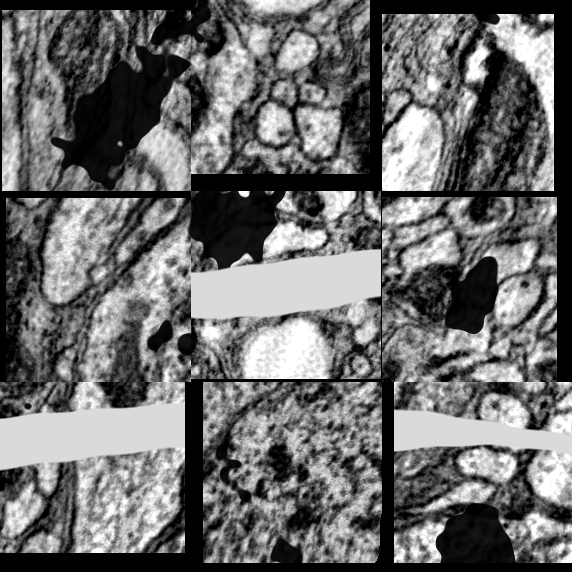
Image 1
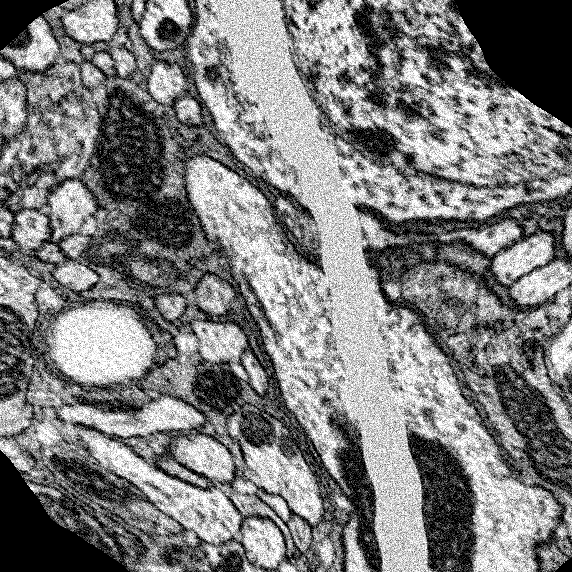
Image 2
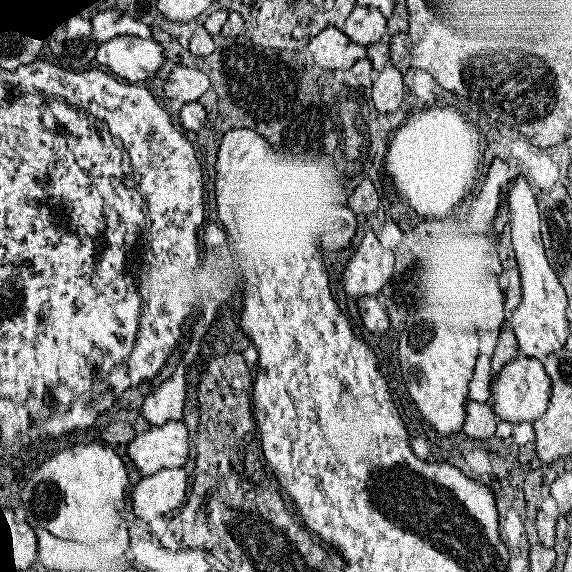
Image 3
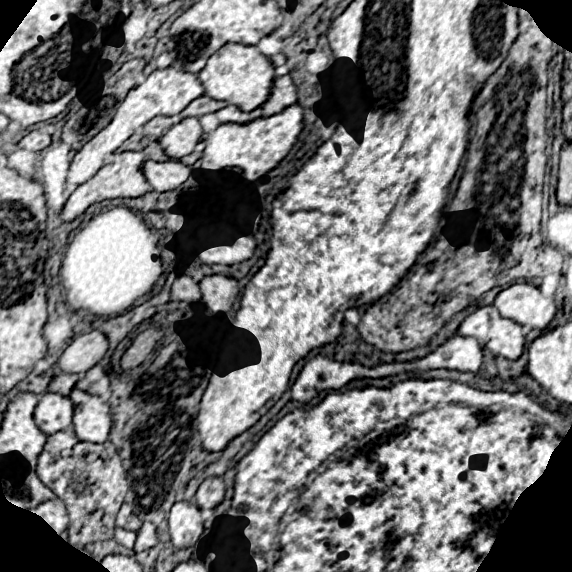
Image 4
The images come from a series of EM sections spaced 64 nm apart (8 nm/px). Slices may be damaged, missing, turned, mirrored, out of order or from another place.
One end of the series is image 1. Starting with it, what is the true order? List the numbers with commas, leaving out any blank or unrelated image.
1, 2, 3, 4

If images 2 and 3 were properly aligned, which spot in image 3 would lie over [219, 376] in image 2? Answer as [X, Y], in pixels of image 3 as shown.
[403, 283]

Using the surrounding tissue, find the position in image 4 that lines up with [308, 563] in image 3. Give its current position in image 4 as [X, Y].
[493, 115]

